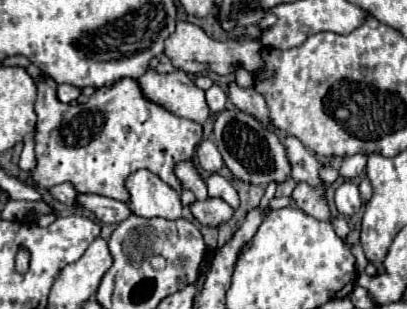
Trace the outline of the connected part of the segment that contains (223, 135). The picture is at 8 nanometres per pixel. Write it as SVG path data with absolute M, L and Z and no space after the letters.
M224 109L216 115L214 143L222 153L226 167L242 181L266 187L270 181L282 183L290 175L290 163L286 163L286 151L280 139L262 127L262 123L258 123L252 115L246 115L238 109Z

